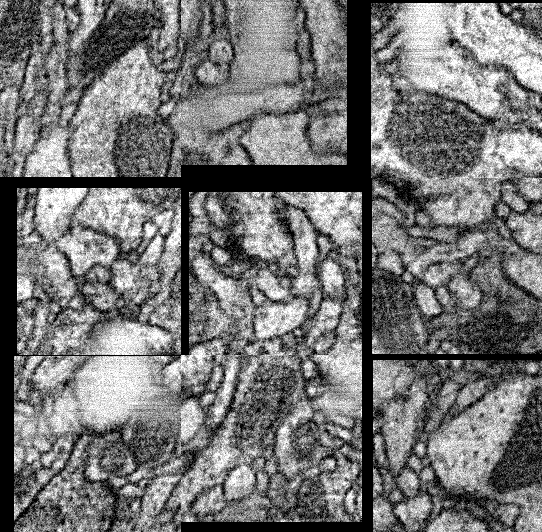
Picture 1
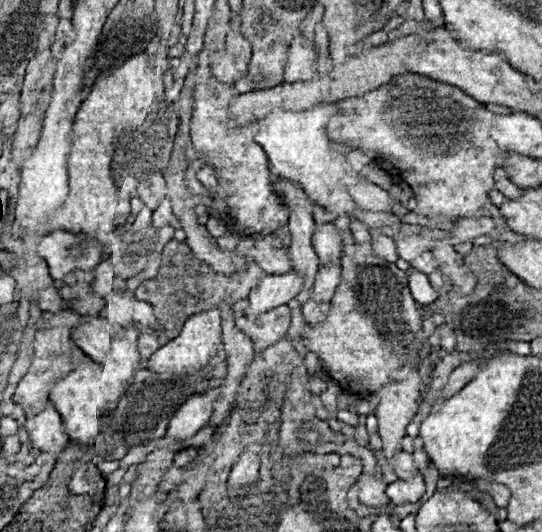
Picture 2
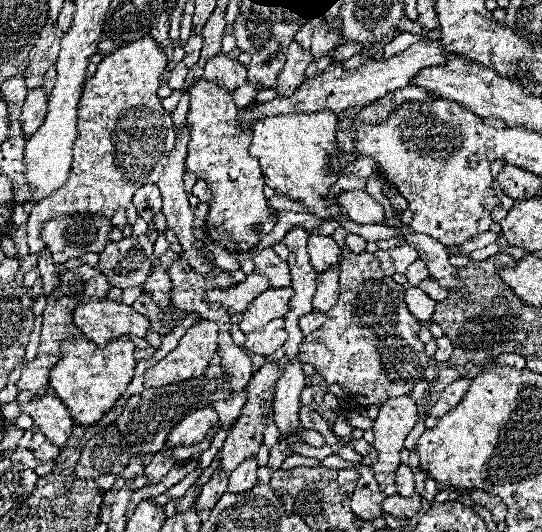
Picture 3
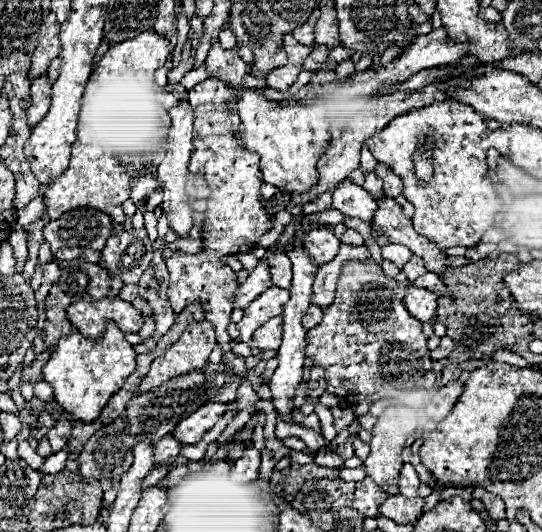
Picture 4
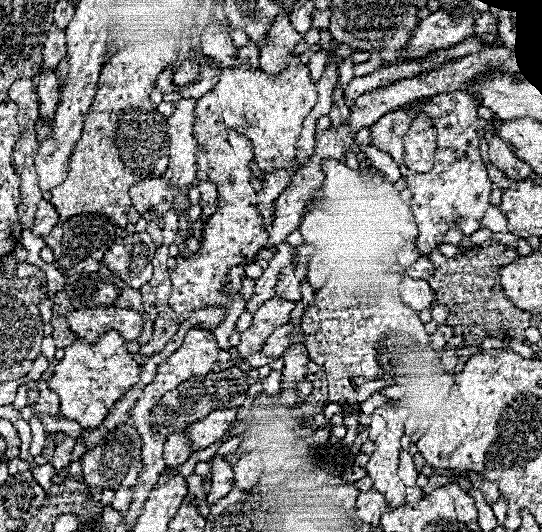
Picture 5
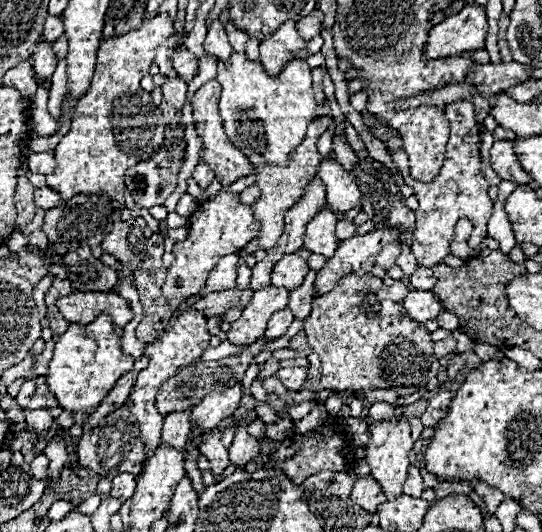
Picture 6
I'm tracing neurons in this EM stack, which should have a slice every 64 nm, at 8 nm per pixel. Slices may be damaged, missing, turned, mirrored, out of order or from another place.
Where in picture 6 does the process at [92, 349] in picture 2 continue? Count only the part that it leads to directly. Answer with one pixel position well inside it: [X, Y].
[80, 307]

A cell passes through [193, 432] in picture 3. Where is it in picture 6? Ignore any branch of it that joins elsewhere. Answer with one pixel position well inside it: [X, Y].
[209, 414]

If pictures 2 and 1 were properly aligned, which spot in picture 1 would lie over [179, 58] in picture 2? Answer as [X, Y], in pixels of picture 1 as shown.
[176, 71]

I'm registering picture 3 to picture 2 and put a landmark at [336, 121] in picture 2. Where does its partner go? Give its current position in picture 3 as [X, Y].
[333, 135]

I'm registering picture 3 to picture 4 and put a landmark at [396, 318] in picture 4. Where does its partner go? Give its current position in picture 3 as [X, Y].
[396, 318]

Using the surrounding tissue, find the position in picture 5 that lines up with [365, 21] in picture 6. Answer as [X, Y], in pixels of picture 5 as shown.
[360, 10]

